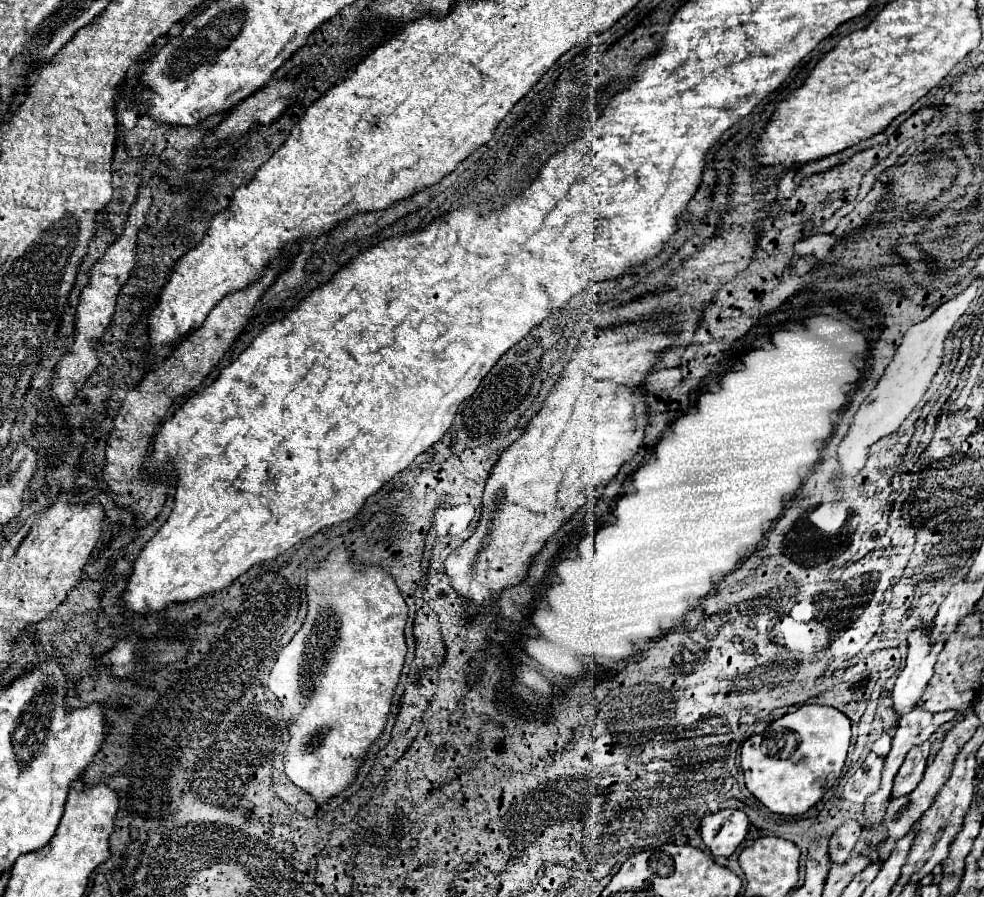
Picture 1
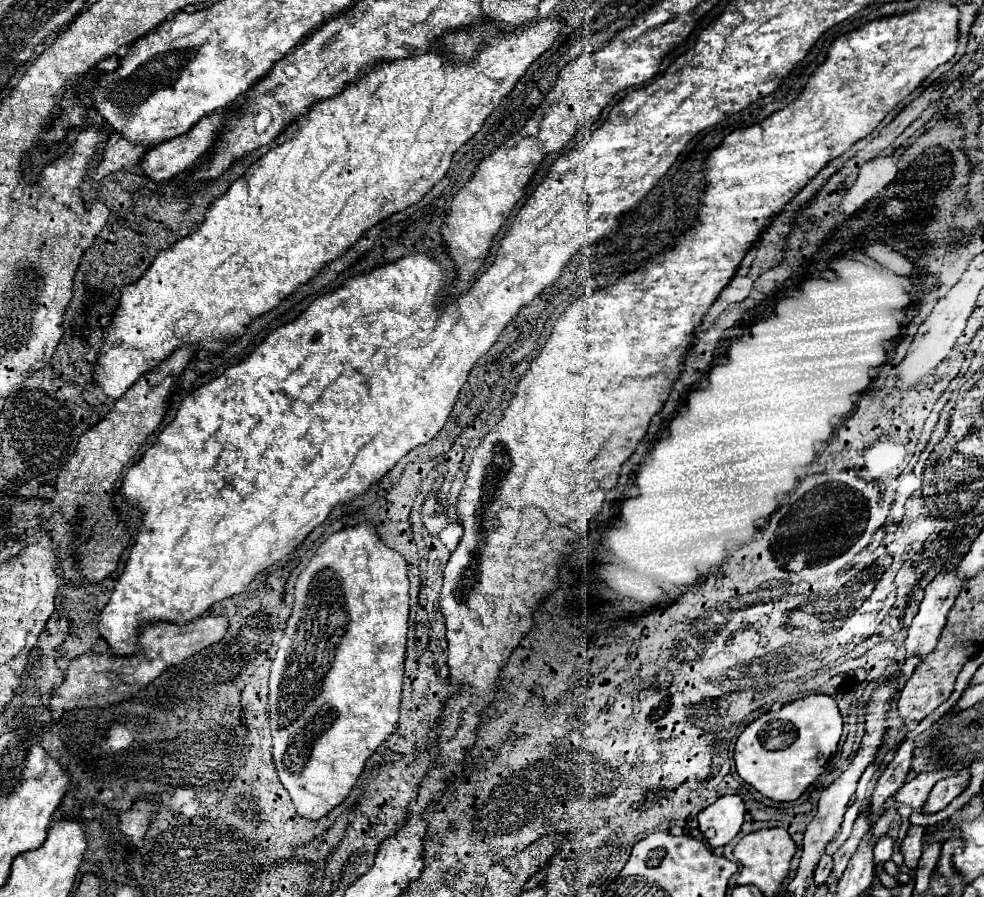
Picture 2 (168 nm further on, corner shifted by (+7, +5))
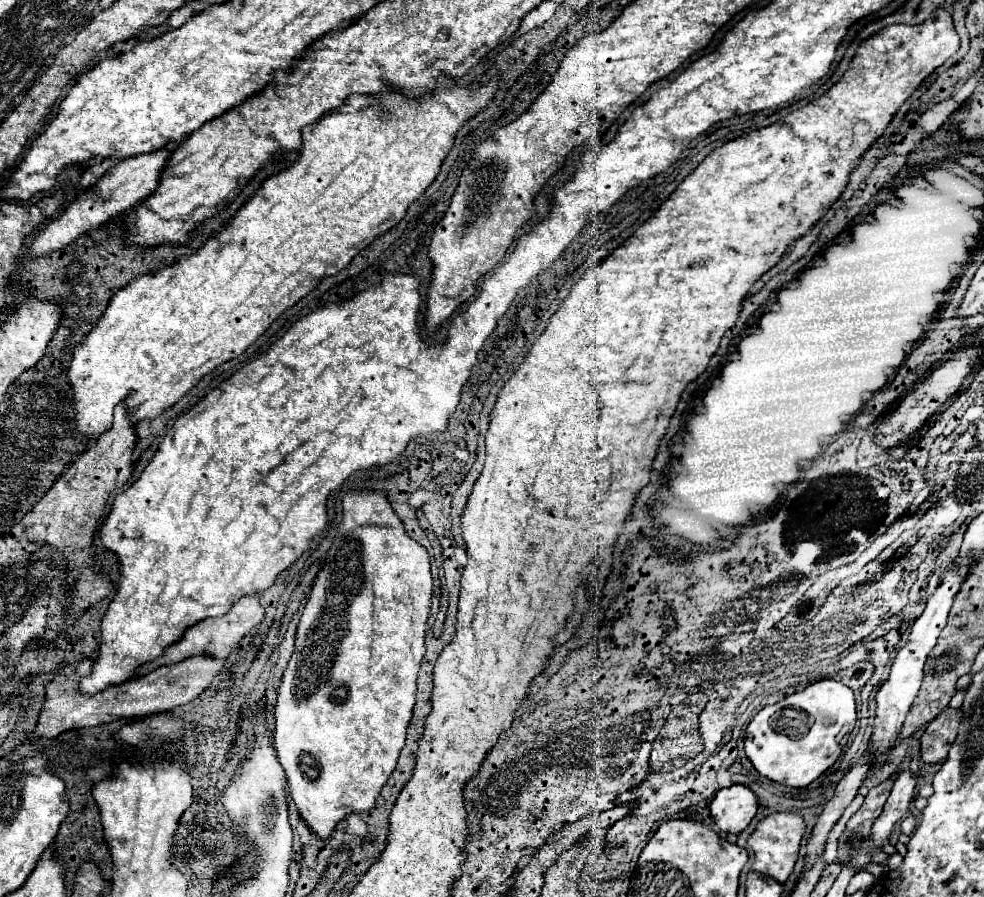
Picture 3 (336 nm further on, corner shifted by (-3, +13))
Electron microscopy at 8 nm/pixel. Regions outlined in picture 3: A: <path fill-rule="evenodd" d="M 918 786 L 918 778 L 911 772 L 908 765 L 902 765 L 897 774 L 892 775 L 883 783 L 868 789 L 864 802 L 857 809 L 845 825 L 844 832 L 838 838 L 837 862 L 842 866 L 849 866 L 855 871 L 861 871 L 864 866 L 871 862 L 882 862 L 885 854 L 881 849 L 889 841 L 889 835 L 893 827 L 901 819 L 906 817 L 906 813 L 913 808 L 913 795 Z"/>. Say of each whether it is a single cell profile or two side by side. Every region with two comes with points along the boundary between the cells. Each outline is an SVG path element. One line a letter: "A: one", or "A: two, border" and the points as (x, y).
A: two, border (896, 774), (882, 811), (871, 824), (871, 842), (880, 850)

